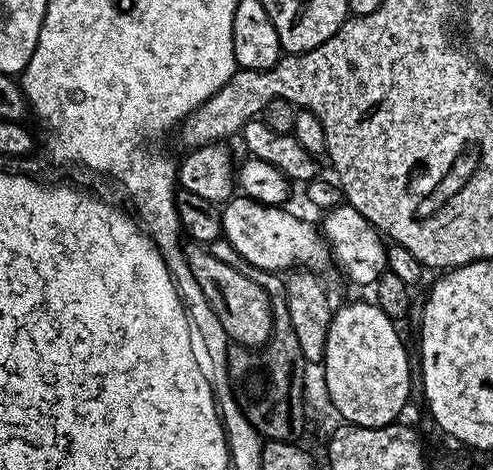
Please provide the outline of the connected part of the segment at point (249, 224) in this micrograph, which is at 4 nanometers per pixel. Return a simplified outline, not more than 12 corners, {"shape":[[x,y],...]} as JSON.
{"shape":[[233,196],[223,236],[253,269],[319,270],[330,257],[310,222]]}

